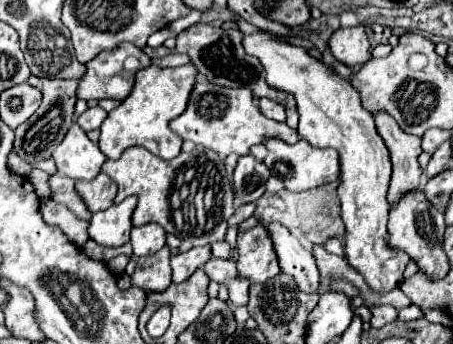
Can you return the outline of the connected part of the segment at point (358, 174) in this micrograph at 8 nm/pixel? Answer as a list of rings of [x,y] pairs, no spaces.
[[[259,31],[245,35],[243,49],[247,55],[255,55],[261,61],[269,87],[287,91],[295,97],[299,109],[299,137],[307,139],[313,147],[333,147],[339,151],[341,183],[337,195],[341,199],[341,217],[347,227],[347,261],[367,279],[373,291],[387,293],[395,289],[403,281],[409,255],[393,251],[387,245],[387,189],[391,179],[391,161],[389,151],[375,129],[373,115],[363,109],[359,93],[347,79],[341,79],[303,47]]]

